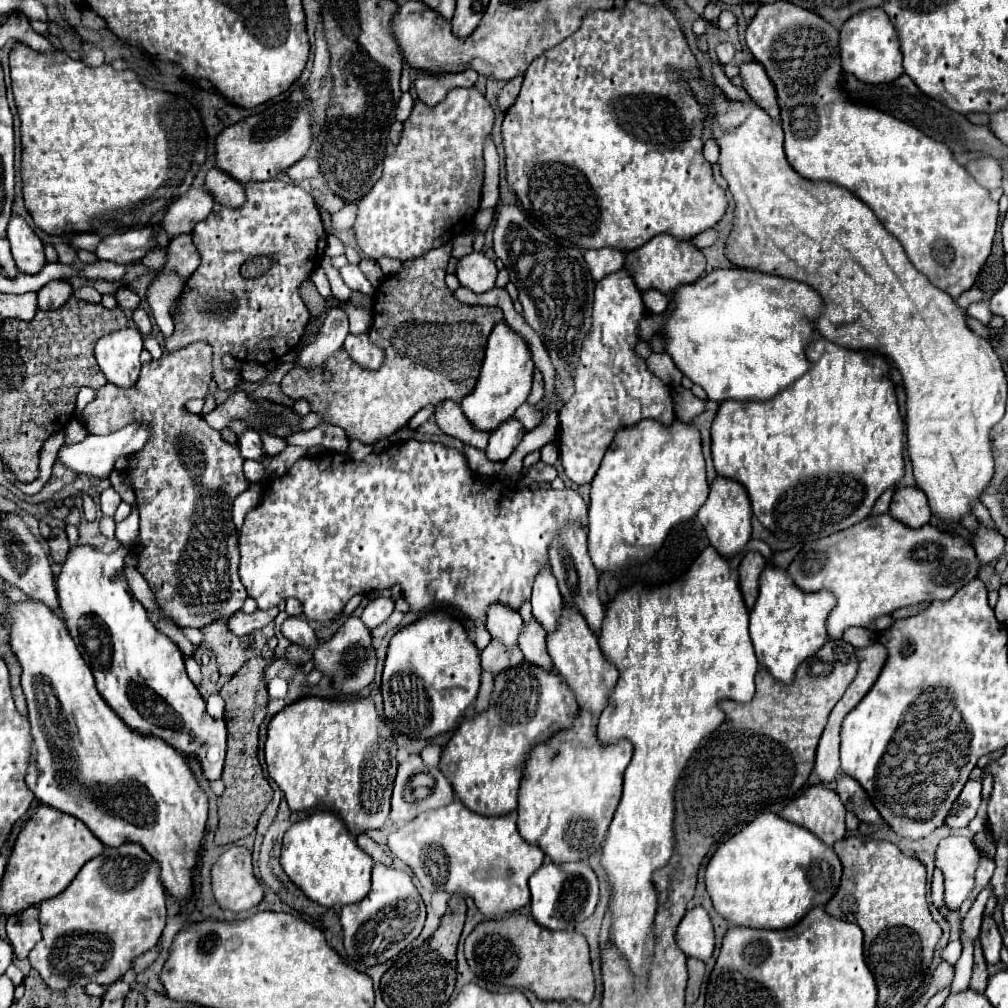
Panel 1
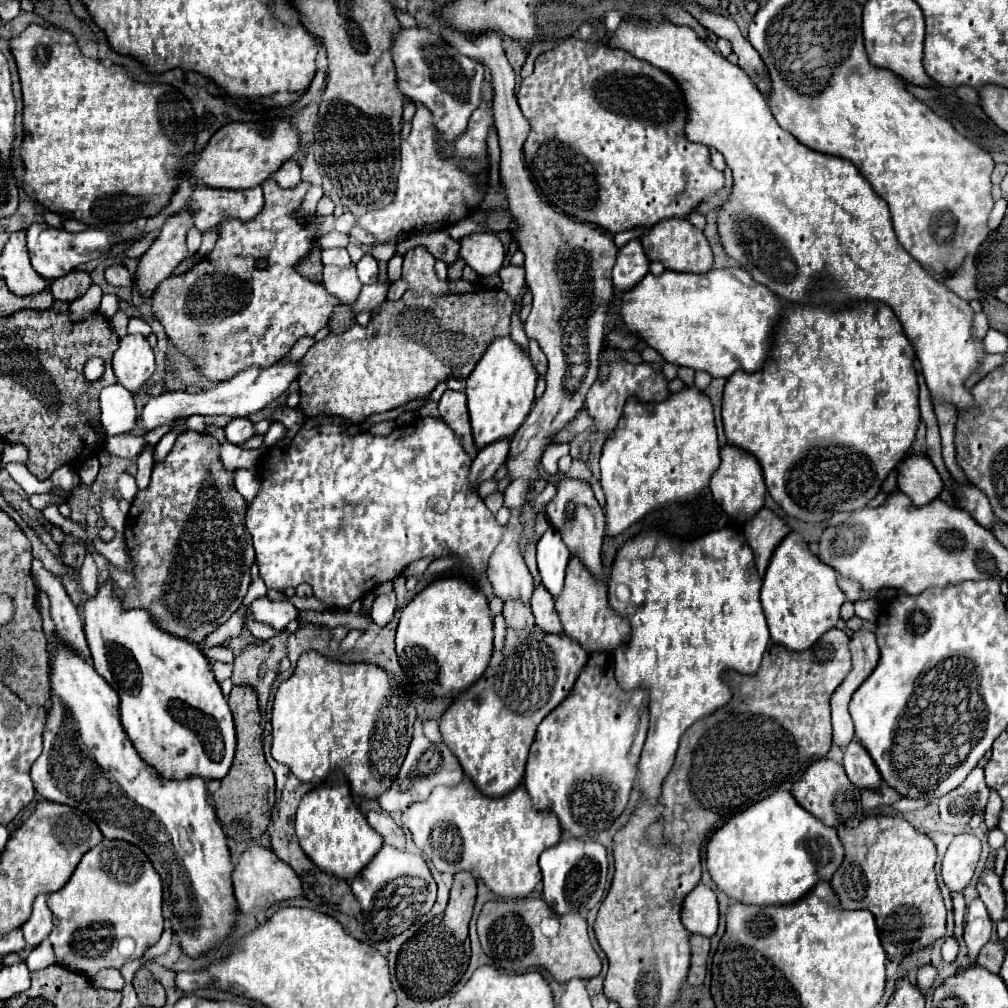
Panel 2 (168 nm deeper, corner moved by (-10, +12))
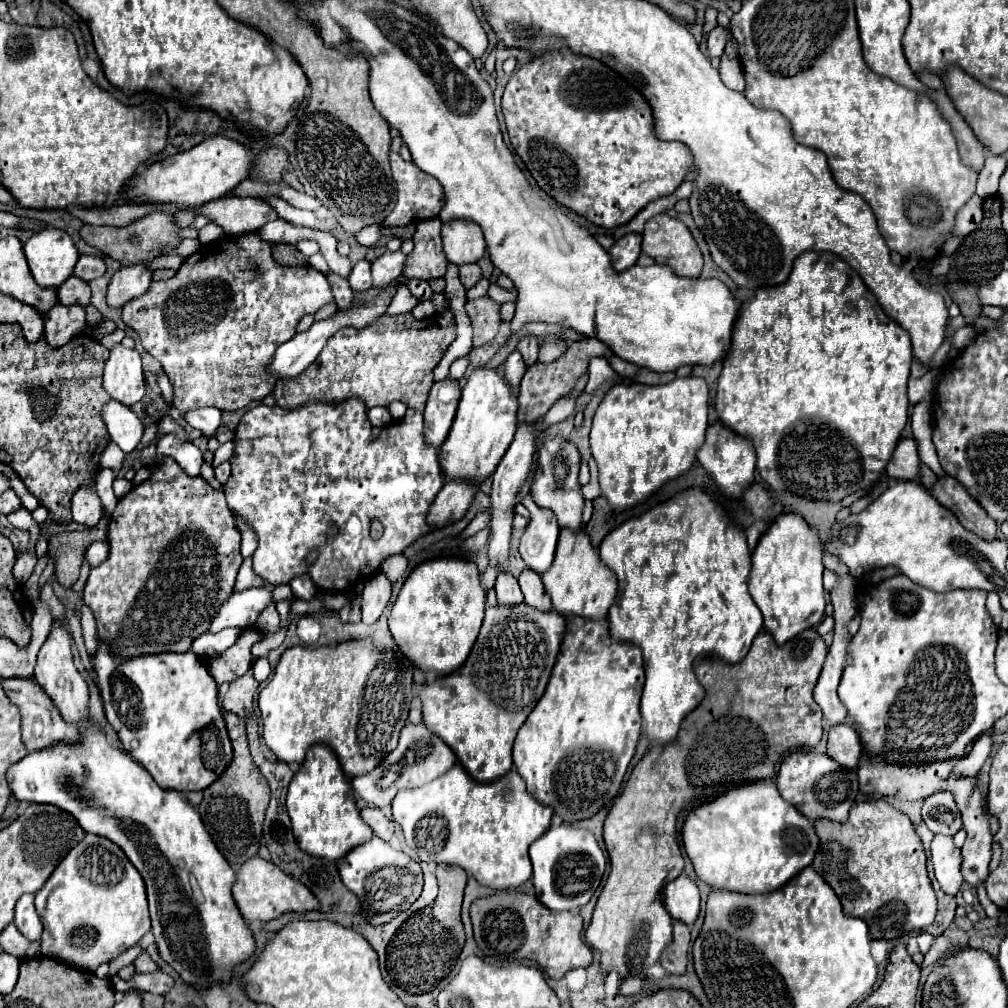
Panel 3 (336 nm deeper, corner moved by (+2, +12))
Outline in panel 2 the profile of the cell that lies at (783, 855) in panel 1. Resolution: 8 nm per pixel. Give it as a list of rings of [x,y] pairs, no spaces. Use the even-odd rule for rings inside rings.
[[[776,791],[758,803],[750,805],[742,813],[728,819],[718,827],[706,845],[706,867],[712,881],[732,901],[748,905],[786,905],[806,895],[818,881],[830,881],[832,873],[844,859],[844,847],[834,827],[826,827],[822,821],[802,809],[790,791]]]

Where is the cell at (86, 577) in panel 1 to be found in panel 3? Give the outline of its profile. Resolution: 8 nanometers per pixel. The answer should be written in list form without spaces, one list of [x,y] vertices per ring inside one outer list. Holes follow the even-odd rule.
[[[100,643],[92,655],[92,669],[104,701],[108,723],[118,733],[122,747],[152,775],[164,789],[202,791],[214,783],[232,761],[232,747],[226,733],[222,709],[218,705],[218,687],[204,661],[192,653],[158,653],[148,657],[116,657],[108,643]]]

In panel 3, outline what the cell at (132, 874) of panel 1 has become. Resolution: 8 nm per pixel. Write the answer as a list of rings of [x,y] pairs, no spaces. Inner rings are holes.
[[[86,835],[60,861],[46,885],[36,893],[36,911],[44,925],[42,955],[60,959],[80,971],[96,971],[98,965],[116,959],[150,931],[146,887],[140,873],[118,845],[98,835]]]

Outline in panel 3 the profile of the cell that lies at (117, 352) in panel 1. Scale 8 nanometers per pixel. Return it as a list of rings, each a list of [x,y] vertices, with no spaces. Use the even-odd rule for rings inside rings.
[[[116,343],[104,367],[104,389],[110,397],[132,405],[144,397],[144,373],[140,353]]]

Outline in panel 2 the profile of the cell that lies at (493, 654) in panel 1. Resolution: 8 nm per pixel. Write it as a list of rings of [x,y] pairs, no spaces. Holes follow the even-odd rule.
[[[508,599],[504,603],[504,617],[506,625],[512,629],[532,629],[534,625],[532,609],[522,599]]]

